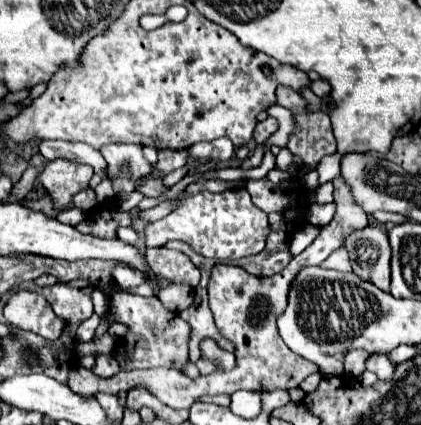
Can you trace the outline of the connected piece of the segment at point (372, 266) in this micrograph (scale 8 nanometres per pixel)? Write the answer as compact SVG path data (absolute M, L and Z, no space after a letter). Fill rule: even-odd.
M366 227L344 239L350 263L356 275L372 281L378 289L390 289L390 243L388 231L382 227Z

